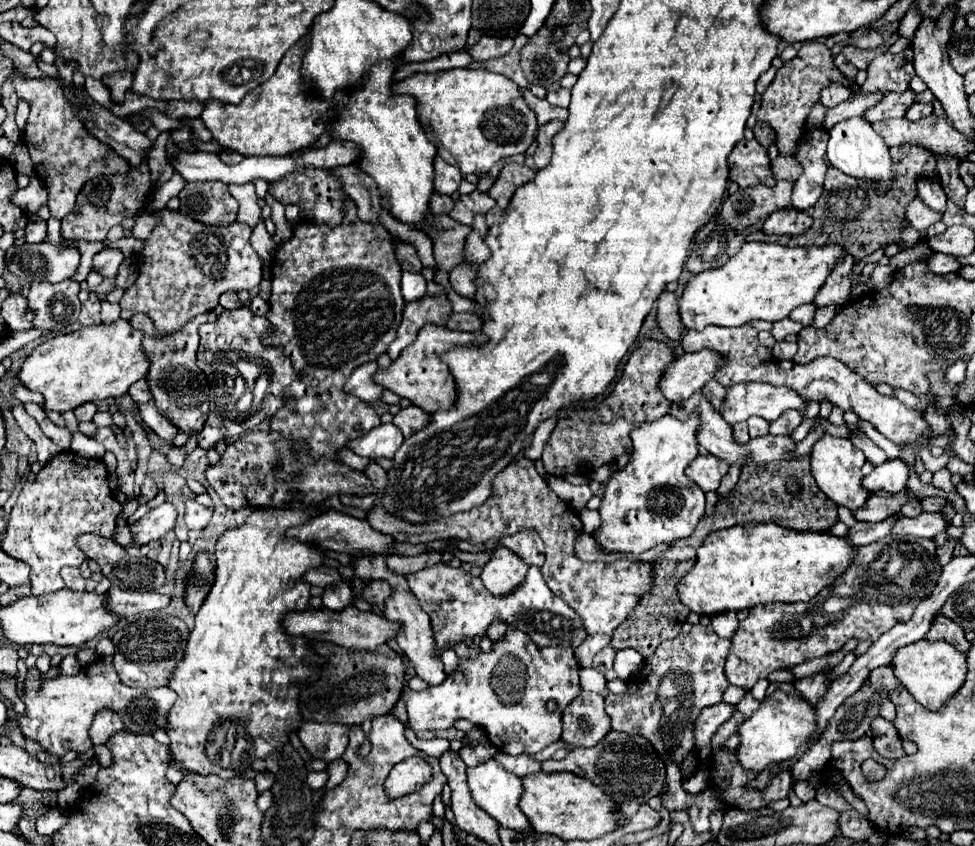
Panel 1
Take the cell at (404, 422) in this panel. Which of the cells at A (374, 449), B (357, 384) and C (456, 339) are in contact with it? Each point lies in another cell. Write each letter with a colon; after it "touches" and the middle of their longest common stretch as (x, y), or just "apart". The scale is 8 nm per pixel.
A: touches (399, 429)
B: apart
C: touches (422, 409)

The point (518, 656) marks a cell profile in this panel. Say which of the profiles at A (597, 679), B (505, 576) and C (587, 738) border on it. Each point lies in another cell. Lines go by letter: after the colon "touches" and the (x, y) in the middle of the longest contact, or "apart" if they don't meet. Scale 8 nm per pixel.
A: touches (579, 680)
B: apart
C: touches (563, 710)

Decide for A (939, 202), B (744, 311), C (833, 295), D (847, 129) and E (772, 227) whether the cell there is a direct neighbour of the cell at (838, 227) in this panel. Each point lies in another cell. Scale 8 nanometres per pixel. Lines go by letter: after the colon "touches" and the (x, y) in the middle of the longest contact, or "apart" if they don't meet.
A: touches (925, 178)
B: touches (815, 244)
C: touches (851, 255)
D: touches (867, 180)
E: touches (791, 234)

